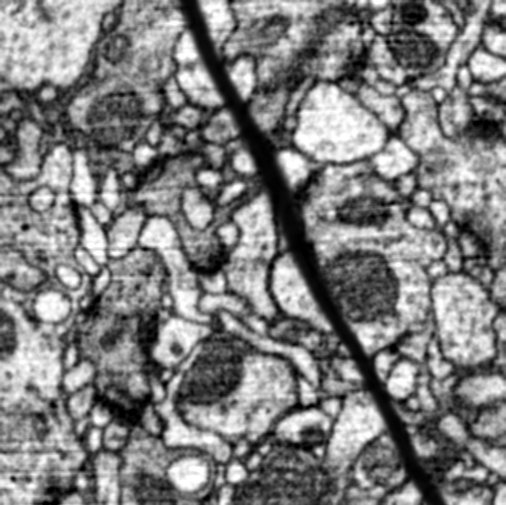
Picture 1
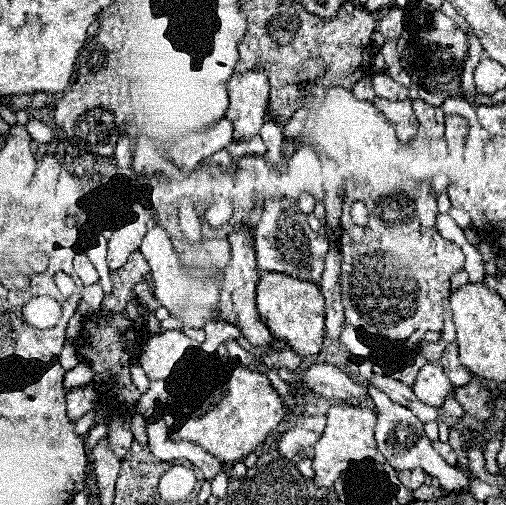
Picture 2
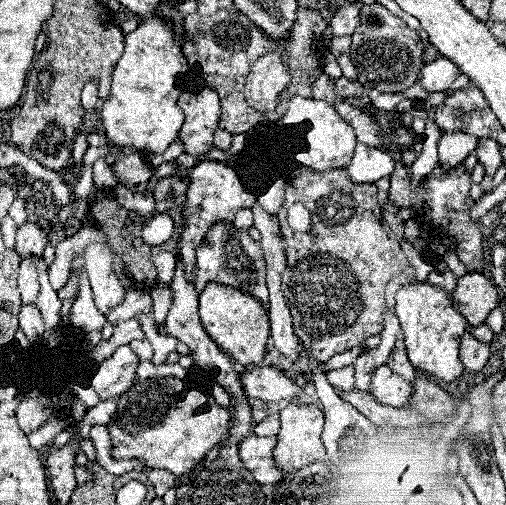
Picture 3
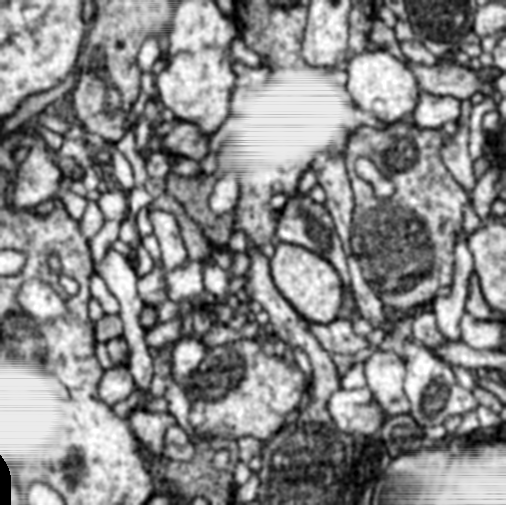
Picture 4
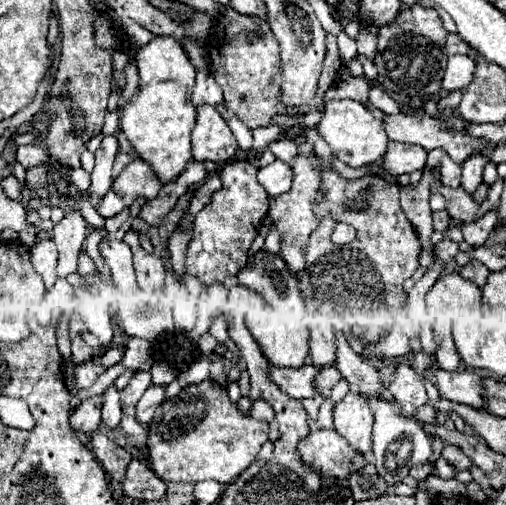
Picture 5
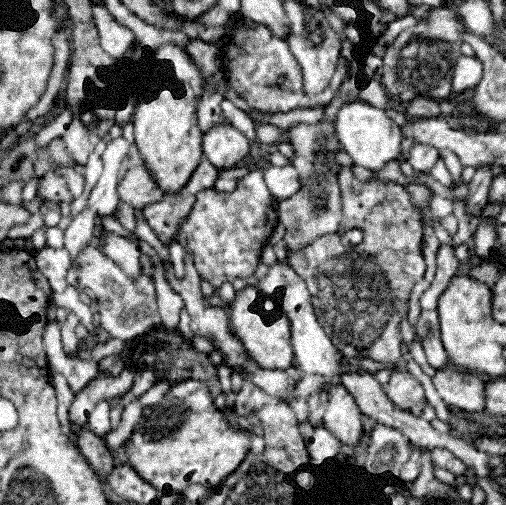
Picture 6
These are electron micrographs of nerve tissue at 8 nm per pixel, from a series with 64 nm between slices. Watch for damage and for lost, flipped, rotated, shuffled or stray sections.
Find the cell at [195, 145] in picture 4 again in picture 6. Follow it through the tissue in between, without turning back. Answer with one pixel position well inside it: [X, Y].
[138, 189]

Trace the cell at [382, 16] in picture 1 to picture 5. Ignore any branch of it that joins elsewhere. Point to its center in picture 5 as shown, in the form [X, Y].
[380, 2]

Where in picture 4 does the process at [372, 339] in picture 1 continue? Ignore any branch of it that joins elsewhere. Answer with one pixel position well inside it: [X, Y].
[405, 244]

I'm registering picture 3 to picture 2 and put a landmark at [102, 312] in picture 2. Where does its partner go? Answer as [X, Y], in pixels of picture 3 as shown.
[48, 329]

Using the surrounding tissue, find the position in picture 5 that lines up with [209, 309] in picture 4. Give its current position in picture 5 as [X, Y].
[181, 345]

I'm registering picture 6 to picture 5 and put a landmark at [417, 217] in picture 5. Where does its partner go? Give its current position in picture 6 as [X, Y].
[427, 218]

